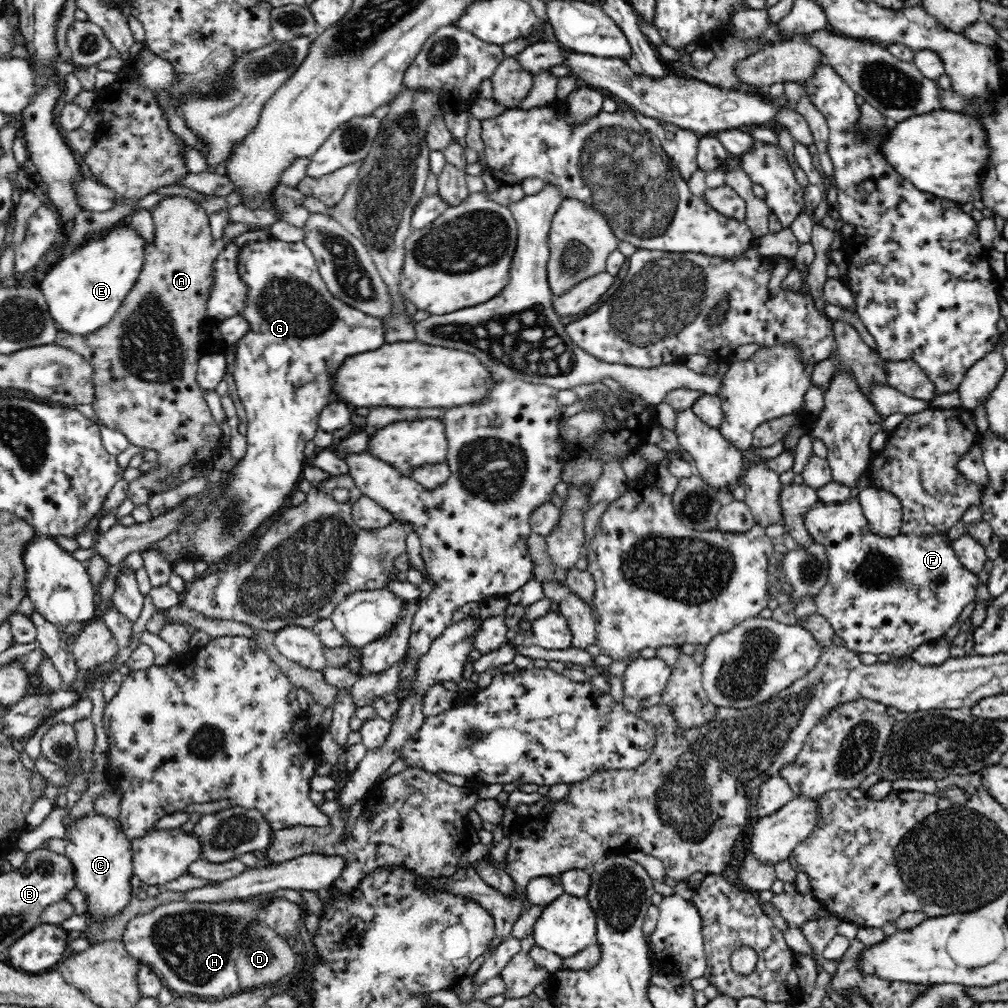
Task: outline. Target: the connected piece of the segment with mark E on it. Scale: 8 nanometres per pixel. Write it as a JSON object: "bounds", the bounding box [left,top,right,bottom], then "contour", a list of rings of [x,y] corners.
{"bounds":[39,224,144,337],"contour":[[[130,224],[124,226],[124,228],[114,227],[107,233],[90,239],[79,249],[52,266],[39,283],[39,289],[46,299],[50,316],[54,319],[58,331],[68,333],[74,337],[84,337],[95,330],[101,329],[102,326],[107,325],[112,320],[122,301],[126,298],[126,294],[134,286],[140,270],[142,270],[144,242],[144,237],[138,235],[130,227]]]}

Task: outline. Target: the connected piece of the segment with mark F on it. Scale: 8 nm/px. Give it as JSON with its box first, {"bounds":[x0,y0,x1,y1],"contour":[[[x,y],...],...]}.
{"bounds":[802,498,979,657],"contour":[[[852,498],[844,503],[837,504],[825,504],[822,501],[816,501],[816,504],[812,504],[804,514],[802,514],[802,521],[804,526],[813,542],[816,542],[819,546],[824,546],[826,550],[826,560],[828,561],[828,582],[823,586],[822,590],[814,596],[814,603],[817,606],[816,613],[823,616],[834,629],[834,632],[844,640],[844,645],[848,650],[862,654],[862,652],[870,652],[870,654],[886,655],[889,657],[901,657],[911,656],[911,654],[924,643],[930,643],[936,640],[940,640],[946,634],[946,631],[954,625],[964,606],[968,606],[969,602],[972,602],[976,598],[976,589],[979,585],[978,577],[976,574],[968,571],[967,568],[962,566],[962,563],[958,561],[958,557],[951,548],[951,544],[947,542],[947,535],[934,536],[929,538],[917,538],[912,534],[900,534],[896,538],[881,538],[875,536],[870,531],[870,525],[868,525],[868,519],[862,512],[862,507],[857,498]]]}

